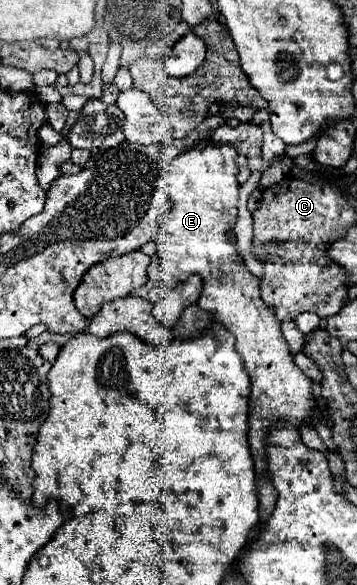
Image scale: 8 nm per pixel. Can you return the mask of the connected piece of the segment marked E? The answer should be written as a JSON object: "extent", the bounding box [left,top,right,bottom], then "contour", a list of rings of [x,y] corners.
{"extent":[157,139,315,473],"contour":[[[211,139],[205,141],[205,147],[189,149],[177,155],[167,171],[163,173],[163,183],[167,195],[173,201],[173,209],[159,217],[157,225],[157,255],[161,269],[173,273],[179,281],[185,281],[189,275],[197,273],[203,279],[203,293],[199,297],[199,307],[205,311],[215,313],[215,321],[221,321],[223,327],[237,339],[237,353],[243,359],[245,371],[251,377],[251,395],[249,395],[249,445],[255,459],[255,473],[265,473],[265,431],[277,419],[285,419],[293,425],[311,423],[309,411],[315,405],[311,395],[311,379],[299,371],[293,363],[293,355],[285,337],[281,335],[281,327],[275,315],[269,311],[265,301],[261,299],[259,279],[251,275],[251,271],[241,265],[241,259],[235,253],[235,247],[227,241],[227,233],[233,229],[237,219],[237,197],[239,197],[239,183],[237,183],[237,149],[231,143],[215,145]]]}

